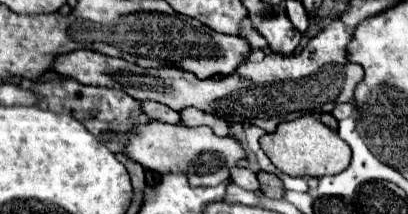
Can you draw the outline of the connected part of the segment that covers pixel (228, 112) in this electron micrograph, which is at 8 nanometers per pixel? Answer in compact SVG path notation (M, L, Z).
M332 19L322 33L310 39L300 55L284 57L272 53L258 63L246 61L228 77L204 81L178 67L142 69L130 61L108 57L90 49L58 55L52 69L82 85L120 89L138 101L158 101L174 111L196 107L206 113L214 113L228 123L248 123L272 133L284 121L292 121L302 115L318 117L322 113L330 113L338 103L350 103L354 99L354 89L362 81L362 67L346 59L346 45L350 37L350 29L340 19Z

